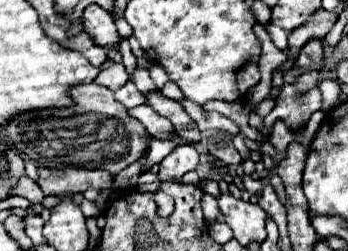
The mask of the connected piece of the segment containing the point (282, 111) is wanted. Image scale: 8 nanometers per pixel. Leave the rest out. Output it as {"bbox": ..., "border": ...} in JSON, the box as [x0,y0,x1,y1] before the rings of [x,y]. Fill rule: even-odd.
{"bbox":[263,84,321,129],"border":[[[292,84],[284,85],[290,86],[282,86],[274,108],[263,119],[263,123],[266,127],[271,127],[275,121],[282,119],[288,129],[297,129],[307,124],[313,111],[321,109],[321,93],[317,87],[313,87],[301,94]]]}

